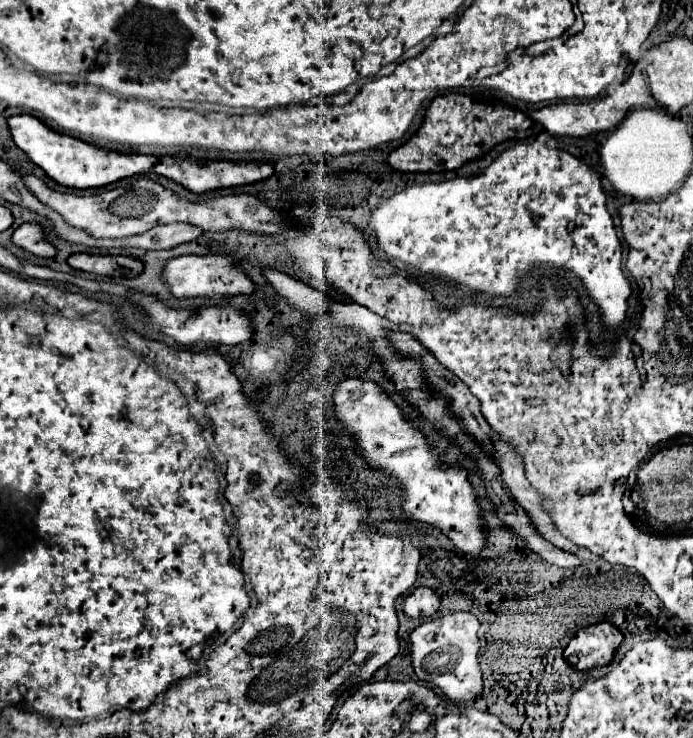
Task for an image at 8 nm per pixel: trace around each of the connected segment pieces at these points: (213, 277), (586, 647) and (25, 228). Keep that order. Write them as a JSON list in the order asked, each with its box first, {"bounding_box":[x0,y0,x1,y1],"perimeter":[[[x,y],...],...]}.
[{"bounding_box":[161,255,253,299],"perimeter":[[[185,255],[169,259],[161,269],[161,279],[169,293],[175,299],[193,299],[193,297],[233,297],[253,291],[253,283],[233,267],[231,259],[225,255]]]},{"bounding_box":[563,621,623,671],"perimeter":[[[601,621],[577,631],[577,635],[565,647],[563,655],[565,655],[565,661],[579,671],[605,667],[613,661],[615,649],[621,643],[623,643],[623,633],[613,623]]]},{"bounding_box":[11,223,55,259],"perimeter":[[[23,223],[23,225],[11,235],[11,241],[13,241],[13,245],[25,249],[27,253],[31,253],[31,255],[35,255],[35,257],[49,259],[49,257],[55,255],[55,247],[49,245],[49,243],[43,239],[41,227],[35,225],[35,223]]]}]

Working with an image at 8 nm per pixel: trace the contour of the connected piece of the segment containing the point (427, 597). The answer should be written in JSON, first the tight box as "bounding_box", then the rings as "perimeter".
{"bounding_box":[403,587,439,619],"perimeter":[[[417,587],[405,601],[403,601],[403,611],[411,619],[417,617],[431,617],[439,609],[439,593],[435,593],[429,587]]]}

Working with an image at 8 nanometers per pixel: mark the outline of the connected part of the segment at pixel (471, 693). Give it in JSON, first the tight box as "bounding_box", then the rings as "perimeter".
{"bounding_box":[409,613,483,701],"perimeter":[[[449,613],[415,627],[409,635],[409,641],[417,679],[441,687],[441,691],[453,701],[475,699],[483,687],[481,669],[477,663],[477,631],[479,621],[473,613]]]}

